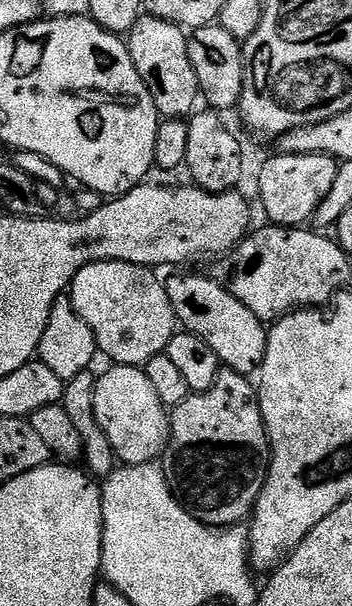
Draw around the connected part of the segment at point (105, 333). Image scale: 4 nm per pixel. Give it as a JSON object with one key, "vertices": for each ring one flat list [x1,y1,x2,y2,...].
{"vertices":[[95,261,86,267,82,267,82,271,78,271,78,275,73,279,70,286,70,296,72,298,72,306,74,311,78,311,78,315,82,315,82,320,86,322,86,327,90,327,90,331,94,331,94,339,96,340,96,348,101,354,104,353,109,357,109,362,118,365,135,365,143,367,143,365,150,359,154,359,154,355,165,352,167,350,170,339,178,331,178,322,176,319,176,312,172,310,170,303,170,295,168,294,167,284,163,280,159,281,155,277,151,268,135,265,134,263,126,263,125,261]]}

